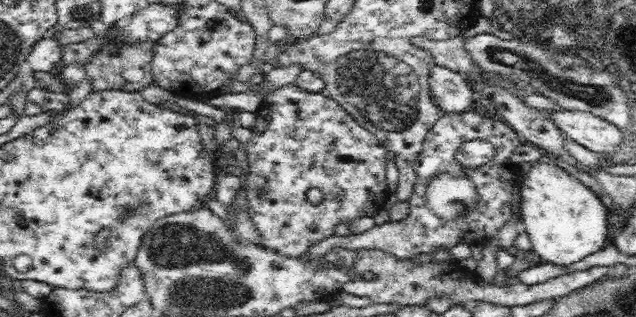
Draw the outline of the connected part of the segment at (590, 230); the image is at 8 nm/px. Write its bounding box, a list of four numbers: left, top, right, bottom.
[520,161,608,266]

